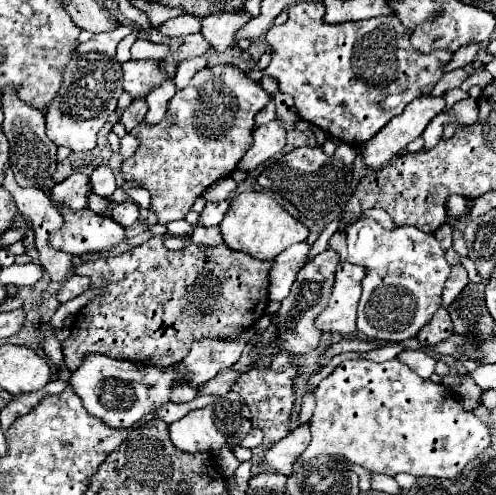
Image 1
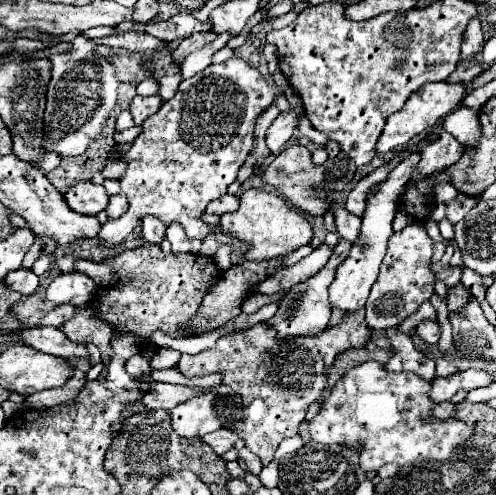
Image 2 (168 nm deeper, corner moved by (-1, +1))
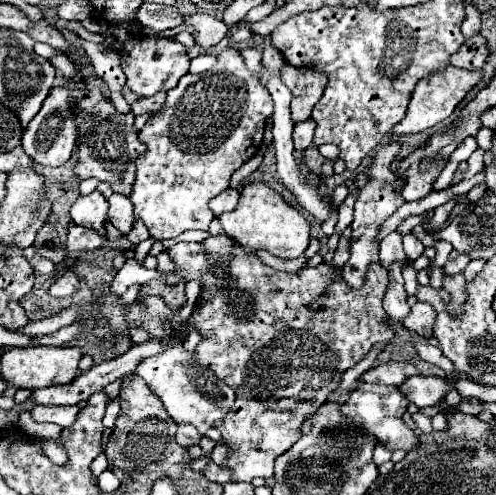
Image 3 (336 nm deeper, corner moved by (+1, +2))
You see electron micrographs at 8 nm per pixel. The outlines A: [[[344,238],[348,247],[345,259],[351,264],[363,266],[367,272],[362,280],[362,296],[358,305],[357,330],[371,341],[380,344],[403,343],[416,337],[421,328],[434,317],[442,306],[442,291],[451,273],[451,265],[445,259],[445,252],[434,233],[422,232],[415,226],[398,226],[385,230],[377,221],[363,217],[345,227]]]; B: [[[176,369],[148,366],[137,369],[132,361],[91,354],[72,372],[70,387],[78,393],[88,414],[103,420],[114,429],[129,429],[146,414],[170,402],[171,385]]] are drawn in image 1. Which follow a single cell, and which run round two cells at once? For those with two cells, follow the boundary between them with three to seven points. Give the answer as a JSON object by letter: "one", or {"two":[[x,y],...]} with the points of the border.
{"A":"one","B":"one"}

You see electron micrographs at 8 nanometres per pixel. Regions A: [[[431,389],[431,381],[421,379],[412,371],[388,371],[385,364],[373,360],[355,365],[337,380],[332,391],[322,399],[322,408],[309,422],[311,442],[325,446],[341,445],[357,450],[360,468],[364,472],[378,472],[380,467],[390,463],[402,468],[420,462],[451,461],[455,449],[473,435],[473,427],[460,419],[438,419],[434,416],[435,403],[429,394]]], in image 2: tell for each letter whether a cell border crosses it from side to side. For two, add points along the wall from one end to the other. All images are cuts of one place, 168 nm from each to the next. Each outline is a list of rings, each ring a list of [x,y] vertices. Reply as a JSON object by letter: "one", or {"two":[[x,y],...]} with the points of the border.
{"A":"one"}

